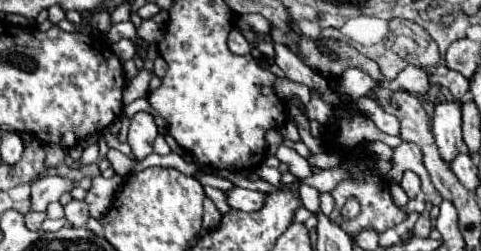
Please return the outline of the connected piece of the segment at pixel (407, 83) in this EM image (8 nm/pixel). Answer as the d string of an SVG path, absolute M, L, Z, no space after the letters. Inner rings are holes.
M408 65L400 75L398 79L390 81L388 83L392 91L396 89L406 89L410 93L420 93L420 95L426 95L430 91L430 81L428 81L428 75L424 69L420 67L414 67L414 65Z

